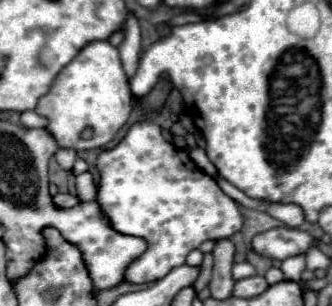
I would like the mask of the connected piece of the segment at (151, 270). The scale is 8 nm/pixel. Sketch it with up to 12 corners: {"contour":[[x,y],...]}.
{"contour":[[135,122],[97,156],[97,204],[161,280],[243,226],[237,202]]}

